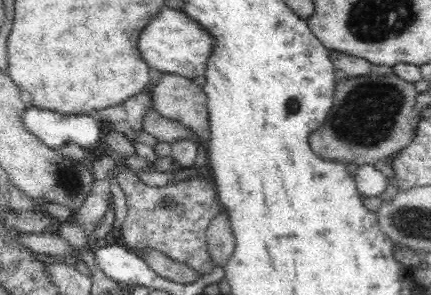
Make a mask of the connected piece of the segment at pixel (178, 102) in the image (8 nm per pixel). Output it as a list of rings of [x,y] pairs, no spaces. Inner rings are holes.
[[[177,74],[155,75],[150,89],[152,108],[189,128],[201,140],[209,129],[207,95],[192,79]]]

